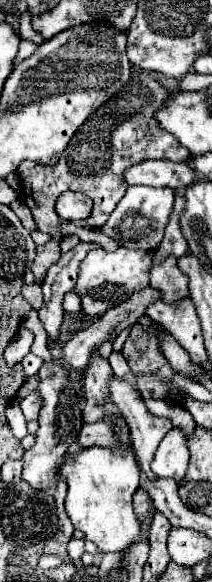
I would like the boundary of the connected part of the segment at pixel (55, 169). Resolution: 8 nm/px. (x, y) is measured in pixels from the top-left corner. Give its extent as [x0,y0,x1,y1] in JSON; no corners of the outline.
[17,75,189,281]

